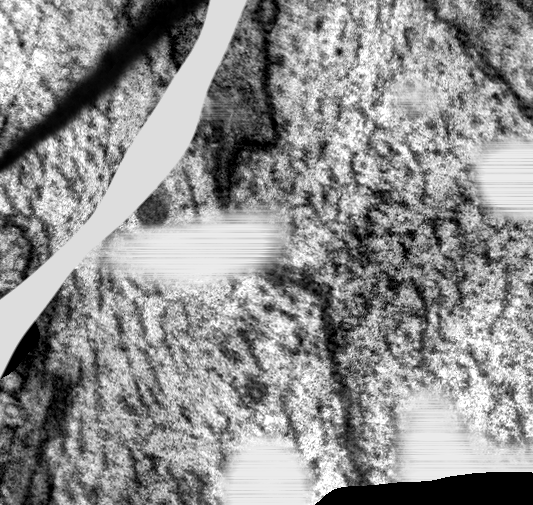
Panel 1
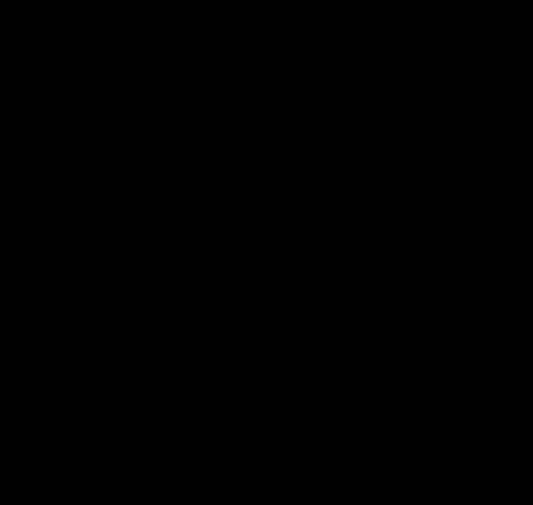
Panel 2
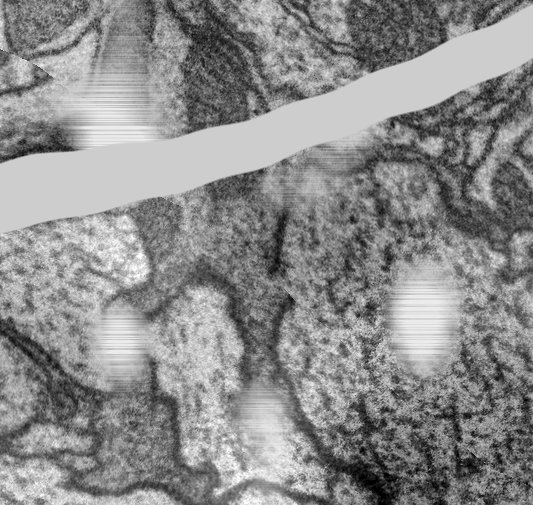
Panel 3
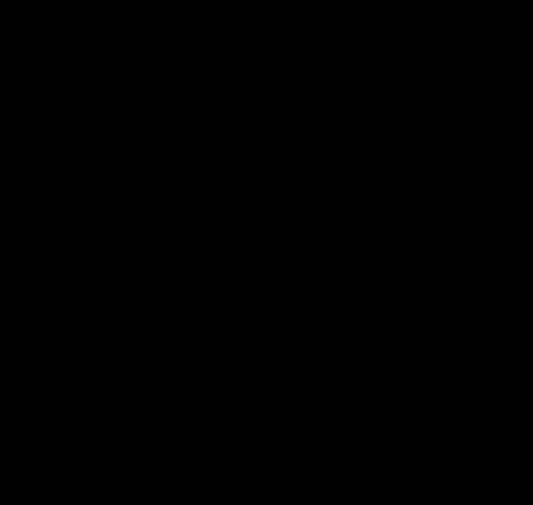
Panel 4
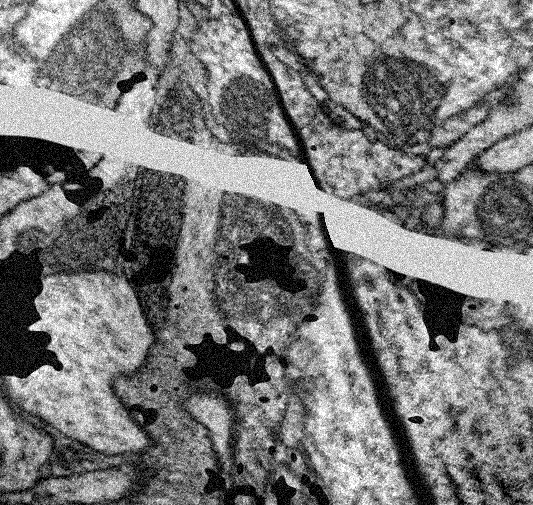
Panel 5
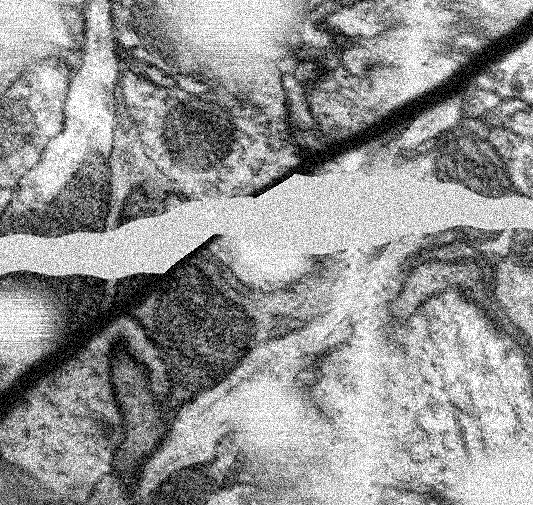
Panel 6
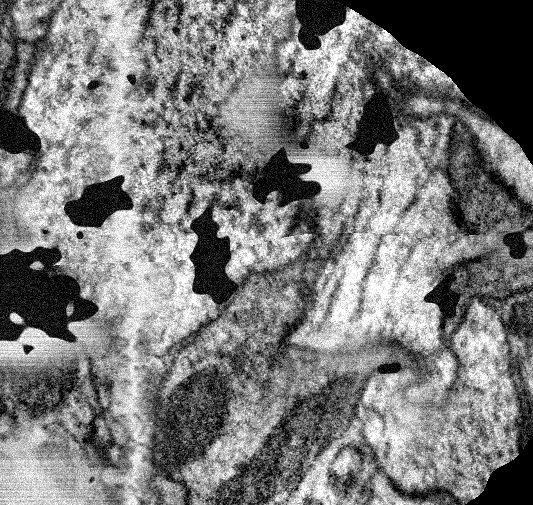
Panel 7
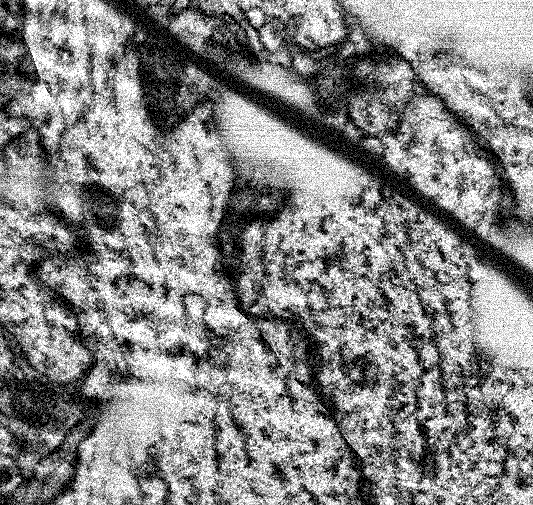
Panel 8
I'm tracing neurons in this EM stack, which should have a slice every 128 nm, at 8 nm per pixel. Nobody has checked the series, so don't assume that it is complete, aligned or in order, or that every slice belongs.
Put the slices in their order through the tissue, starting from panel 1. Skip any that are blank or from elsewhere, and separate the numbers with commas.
1, 8, 7, 3, 5, 6

